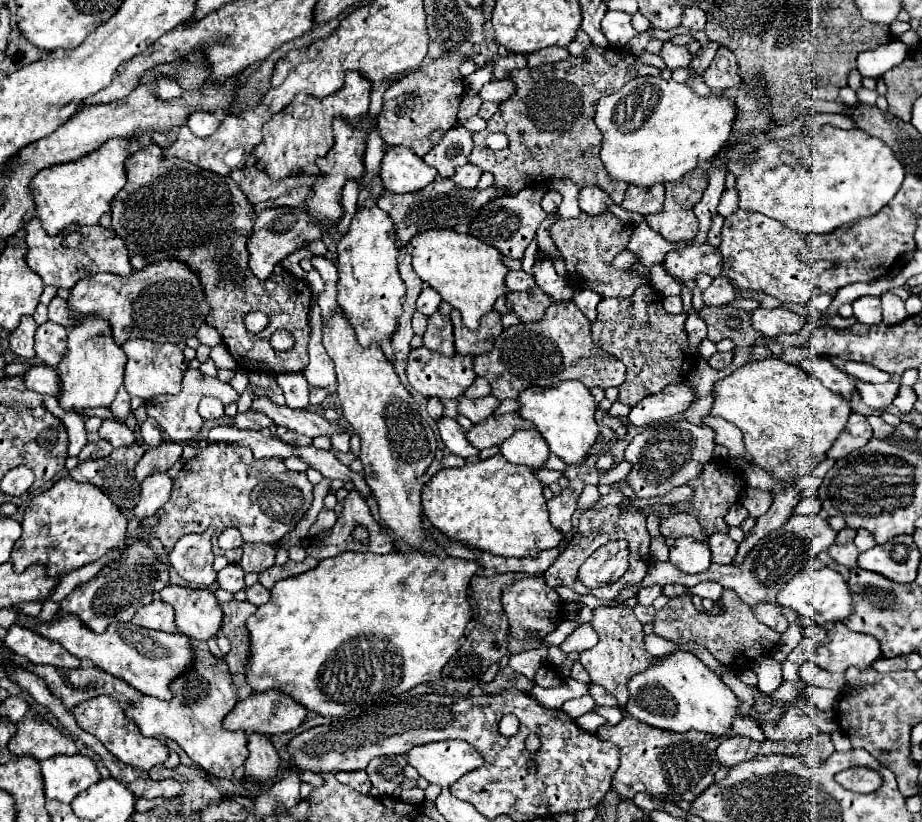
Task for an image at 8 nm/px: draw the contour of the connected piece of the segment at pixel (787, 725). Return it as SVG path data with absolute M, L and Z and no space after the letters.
M789 706L787 714L779 722L775 722L775 724L761 722L761 726L763 726L767 740L801 742L819 732L817 726L813 724L813 720L805 712L801 712L797 706Z

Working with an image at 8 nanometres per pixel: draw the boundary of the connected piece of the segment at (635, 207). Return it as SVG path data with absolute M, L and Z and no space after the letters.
M655 184L653 188L629 186L621 206L625 210L631 210L631 212L647 216L647 214L659 212L663 208L663 198L665 198L665 186L663 184Z

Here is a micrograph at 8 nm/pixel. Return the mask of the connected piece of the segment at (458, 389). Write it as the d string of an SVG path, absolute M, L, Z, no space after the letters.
M425 346L415 348L409 352L409 360L407 360L407 378L409 384L423 396L431 398L459 398L463 394L463 390L467 390L473 382L475 382L475 372L473 372L473 356L443 356L439 352L433 352Z

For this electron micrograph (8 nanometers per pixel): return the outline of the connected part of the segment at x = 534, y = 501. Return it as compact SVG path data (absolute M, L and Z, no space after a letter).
M495 454L487 460L477 460L473 464L465 464L461 468L439 470L423 486L421 504L423 504L425 518L447 538L463 542L475 550L497 554L497 556L527 558L527 556L535 556L541 550L557 548L559 542L563 540L561 532L557 532L557 528L553 528L549 522L543 486L536 478L535 472L525 466L509 464L501 454Z

